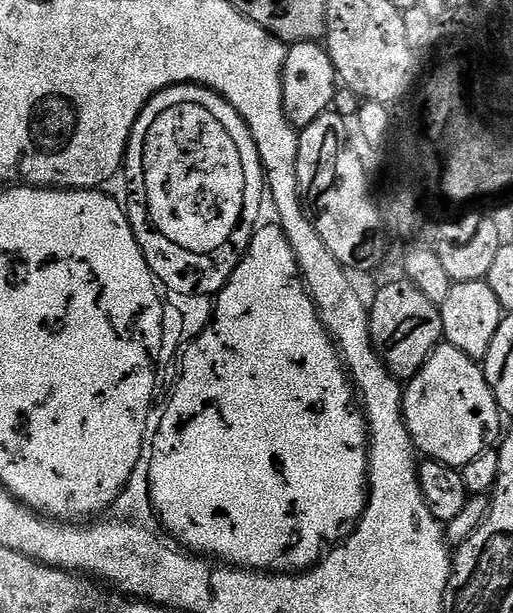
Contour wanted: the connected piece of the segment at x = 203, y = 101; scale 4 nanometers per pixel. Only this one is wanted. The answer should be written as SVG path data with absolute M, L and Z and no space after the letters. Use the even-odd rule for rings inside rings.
M173 85L156 93L146 103L131 131L124 165L133 165L133 171L139 171L141 167L147 169L147 177L135 177L137 183L135 179L123 179L124 184L127 187L149 185L155 221L161 231L171 237L171 241L157 241L151 245L151 267L181 293L202 293L228 282L249 249L245 241L249 237L249 229L253 229L253 217L257 217L257 201L265 178L265 168L261 165L255 139L235 107L228 105L218 93L201 85ZM183 163L193 163L193 171L197 173L197 185L193 185L193 189L189 187L189 193L183 193L179 179L173 179L171 175L171 171L181 171Z

